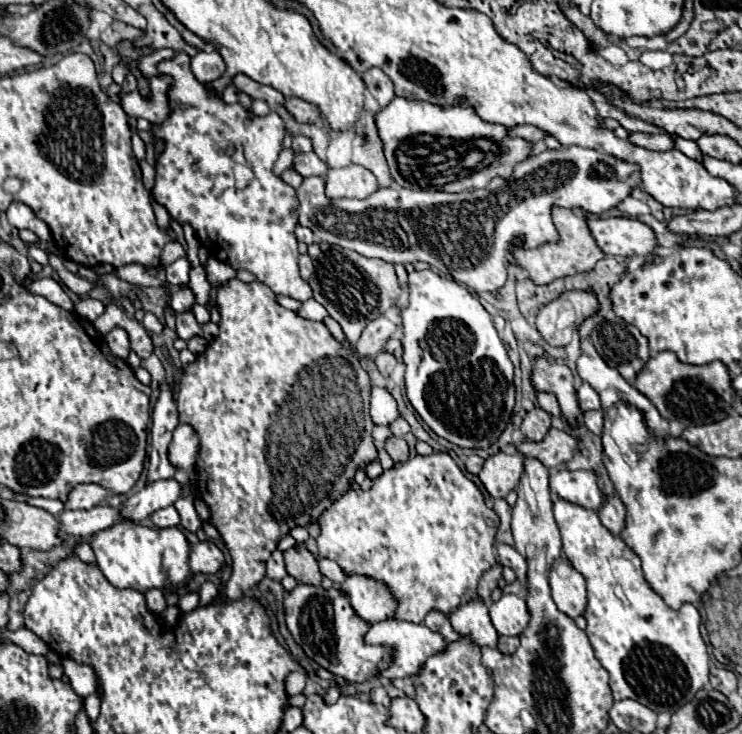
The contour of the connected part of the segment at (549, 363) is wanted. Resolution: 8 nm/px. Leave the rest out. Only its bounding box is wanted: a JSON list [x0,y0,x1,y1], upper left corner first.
[532,359,580,425]

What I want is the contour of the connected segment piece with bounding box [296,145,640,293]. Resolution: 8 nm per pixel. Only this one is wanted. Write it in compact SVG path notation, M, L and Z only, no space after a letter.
M564 147L560 151L542 151L530 157L526 163L518 163L514 175L508 179L496 177L484 189L444 193L444 191L406 191L406 189L378 189L366 199L326 199L324 177L308 177L298 189L300 207L296 211L298 223L312 229L316 241L330 243L336 247L352 249L364 257L384 259L392 265L396 263L416 263L424 261L438 267L442 273L450 273L460 285L466 285L474 293L496 291L506 283L508 255L514 239L522 239L526 247L536 247L558 239L556 227L552 223L550 207L580 207L598 209L598 215L614 209L624 201L636 185L640 185L640 167L614 155L600 153L596 149L584 147Z

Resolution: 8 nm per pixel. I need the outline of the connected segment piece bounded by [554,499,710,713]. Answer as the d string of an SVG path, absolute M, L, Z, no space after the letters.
M564 499L554 501L554 519L562 535L564 555L570 559L574 569L582 573L588 589L588 605L584 609L586 635L596 651L598 661L610 675L610 689L614 699L634 699L656 713L668 711L674 713L682 703L688 703L696 691L708 683L708 649L700 635L700 613L692 603L686 603L682 609L674 611L666 607L662 597L648 587L642 579L642 569L638 555L622 543L618 535L612 535L598 519L596 511L566 503Z

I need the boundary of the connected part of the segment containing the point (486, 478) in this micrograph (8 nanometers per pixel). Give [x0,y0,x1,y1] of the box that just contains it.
[478,453,522,497]

